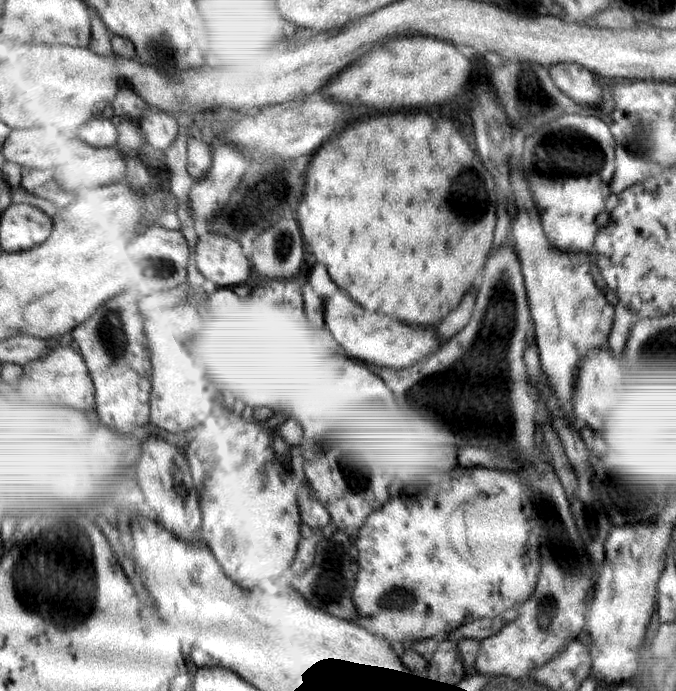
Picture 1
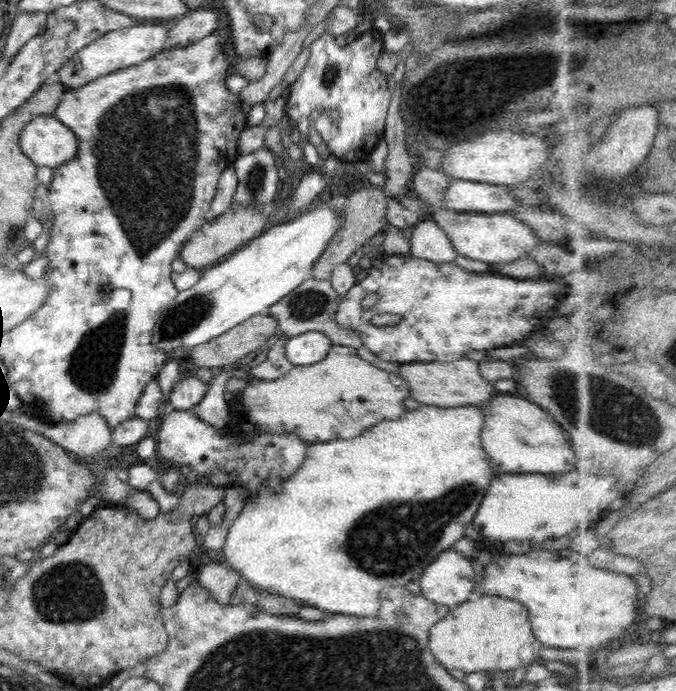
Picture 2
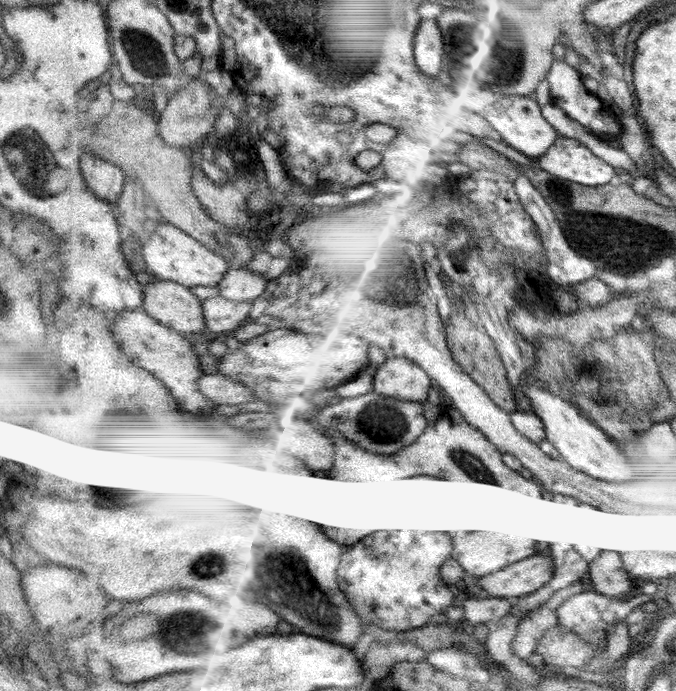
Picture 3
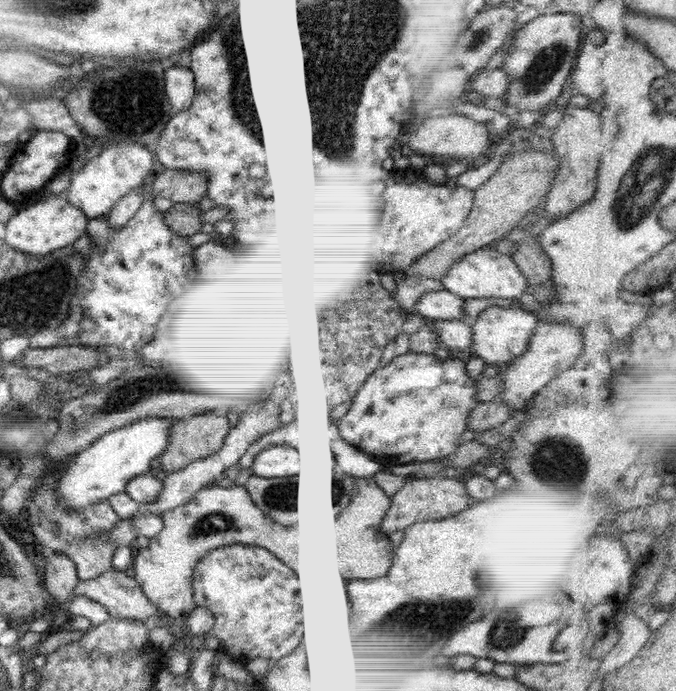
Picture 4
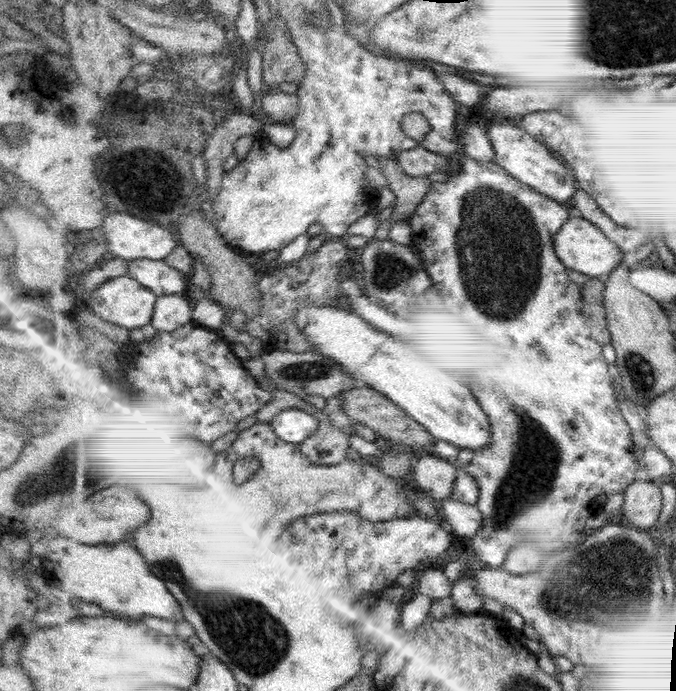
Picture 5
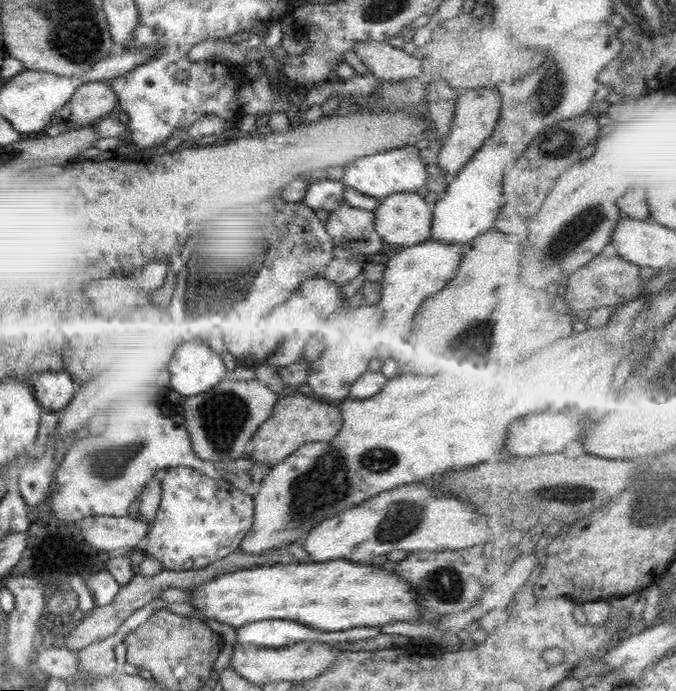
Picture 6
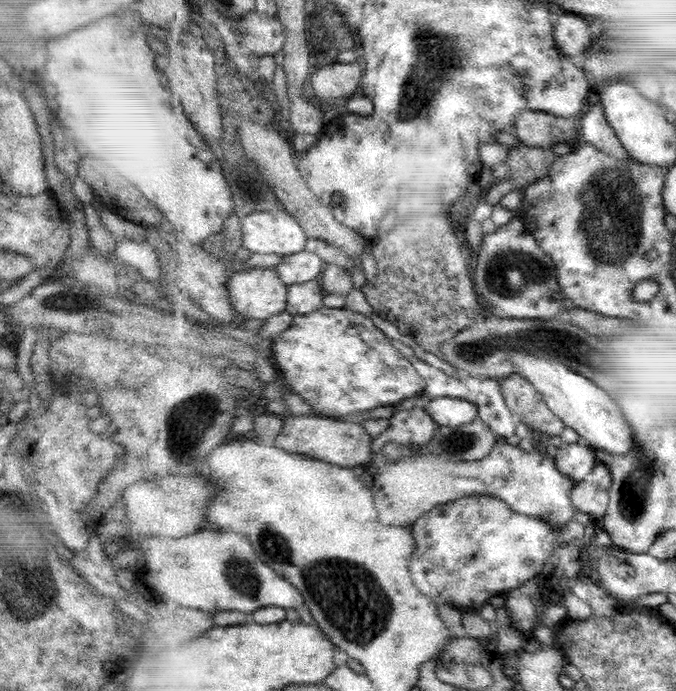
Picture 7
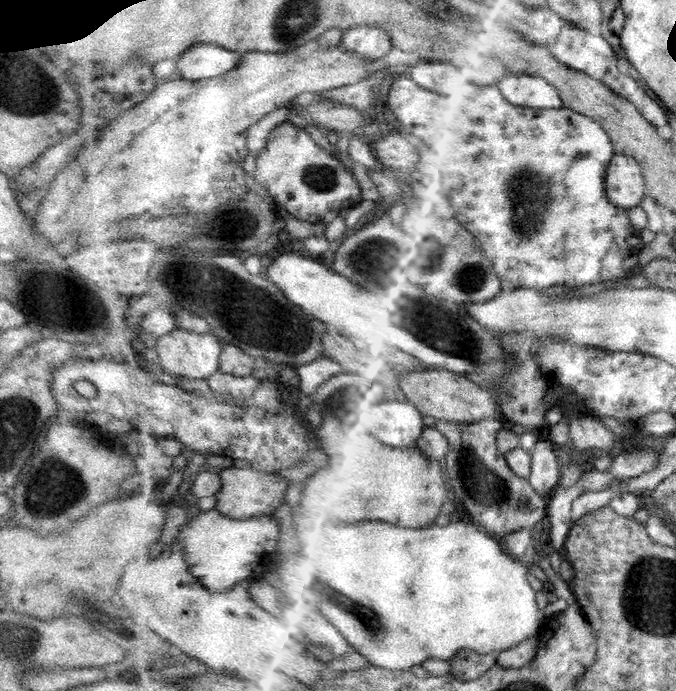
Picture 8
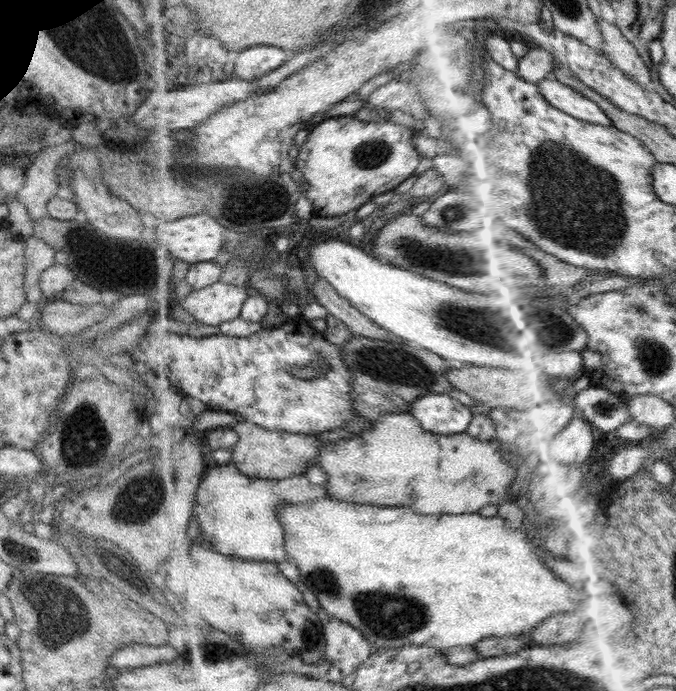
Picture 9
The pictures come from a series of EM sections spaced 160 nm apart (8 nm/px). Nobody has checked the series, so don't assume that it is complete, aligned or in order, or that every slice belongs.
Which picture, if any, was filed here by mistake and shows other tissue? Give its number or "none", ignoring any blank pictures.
1

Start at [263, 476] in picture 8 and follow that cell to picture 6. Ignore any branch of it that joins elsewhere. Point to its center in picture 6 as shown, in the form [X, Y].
[295, 420]

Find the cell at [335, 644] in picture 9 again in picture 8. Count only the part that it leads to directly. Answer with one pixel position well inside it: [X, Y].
[315, 627]

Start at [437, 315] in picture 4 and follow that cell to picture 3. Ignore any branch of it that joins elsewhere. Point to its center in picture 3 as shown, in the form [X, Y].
[242, 286]

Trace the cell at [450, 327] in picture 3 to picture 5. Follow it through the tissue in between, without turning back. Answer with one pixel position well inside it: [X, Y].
[368, 406]

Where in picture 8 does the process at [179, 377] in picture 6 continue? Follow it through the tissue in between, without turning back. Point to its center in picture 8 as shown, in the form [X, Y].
[397, 423]

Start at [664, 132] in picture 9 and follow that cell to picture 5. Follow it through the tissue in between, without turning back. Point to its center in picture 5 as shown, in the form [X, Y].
[650, 361]

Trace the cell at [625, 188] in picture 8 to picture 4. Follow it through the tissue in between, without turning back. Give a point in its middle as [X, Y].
[39, 229]

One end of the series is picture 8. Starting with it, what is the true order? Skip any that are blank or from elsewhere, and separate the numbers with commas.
8, 9, 2, 5, 7, 4, 3, 6

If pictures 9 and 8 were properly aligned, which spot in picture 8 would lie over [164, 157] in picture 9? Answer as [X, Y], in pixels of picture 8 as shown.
[94, 180]

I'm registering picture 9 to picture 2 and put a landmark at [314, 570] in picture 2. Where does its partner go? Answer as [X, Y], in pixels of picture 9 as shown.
[460, 624]

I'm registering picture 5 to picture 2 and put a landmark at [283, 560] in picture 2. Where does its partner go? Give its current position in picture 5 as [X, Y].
[336, 659]

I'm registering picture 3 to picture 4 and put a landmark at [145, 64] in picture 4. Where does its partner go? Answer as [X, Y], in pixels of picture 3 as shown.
[463, 23]

